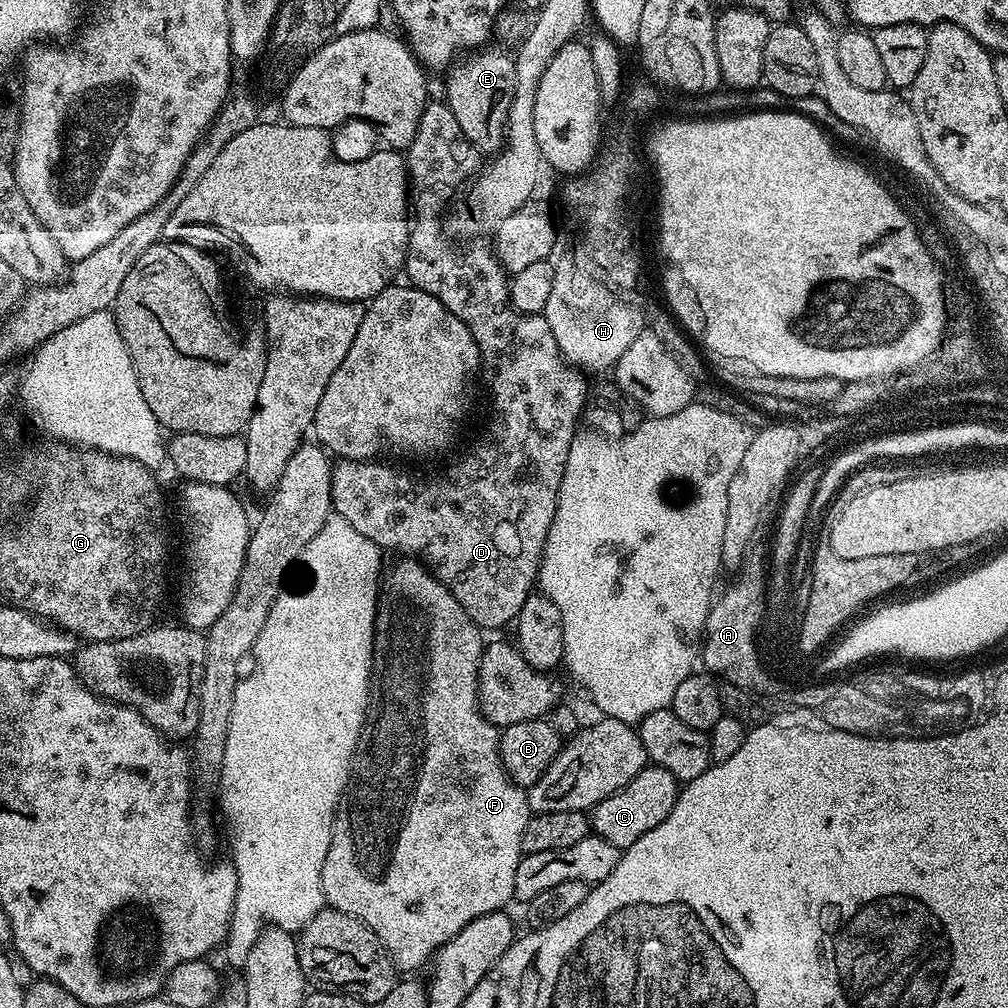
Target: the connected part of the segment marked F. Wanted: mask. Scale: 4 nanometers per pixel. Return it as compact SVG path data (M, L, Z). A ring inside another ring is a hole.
M400 558L392 569L385 571L382 576L382 587L378 592L378 603L376 606L376 637L372 643L372 683L368 689L368 714L364 717L364 728L360 731L360 737L356 743L356 749L352 755L352 767L348 769L348 786L344 789L344 794L340 798L340 805L336 807L336 816L332 819L332 837L330 838L330 850L326 850L326 862L322 862L322 894L324 895L327 907L336 908L342 914L350 914L354 918L358 918L358 922L362 922L372 933L380 940L380 945L387 952L388 957L396 965L397 969L404 968L420 968L429 963L432 957L436 955L437 950L446 942L450 942L450 938L454 938L454 934L458 934L458 930L462 930L470 922L474 922L474 918L482 918L491 912L498 912L507 909L508 903L514 900L514 874L518 874L518 866L520 865L522 846L522 830L526 830L526 822L530 815L528 806L528 794L525 789L516 785L513 780L508 779L508 772L504 769L504 763L500 760L500 732L496 725L491 724L489 720L480 713L480 697L476 695L476 683L478 682L478 670L480 669L480 659L484 653L485 637L482 635L482 629L475 624L470 618L470 614L466 614L466 610L458 602L458 598L454 598L451 590L435 574L430 571L419 559L416 558Z

